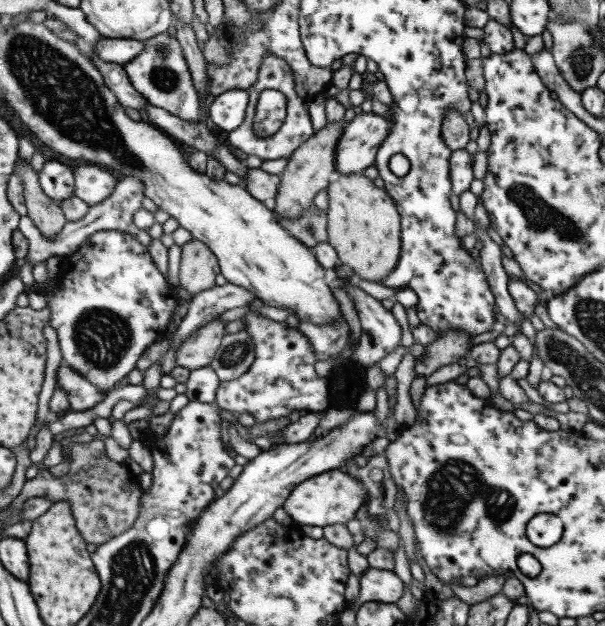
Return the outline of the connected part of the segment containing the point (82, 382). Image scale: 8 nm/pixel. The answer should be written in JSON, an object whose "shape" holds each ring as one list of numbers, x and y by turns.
{"shape":[[64,361,57,369,56,385,60,385,67,394,71,411,82,412,92,409,112,391,101,392,98,387,90,383,86,377,74,371]]}

